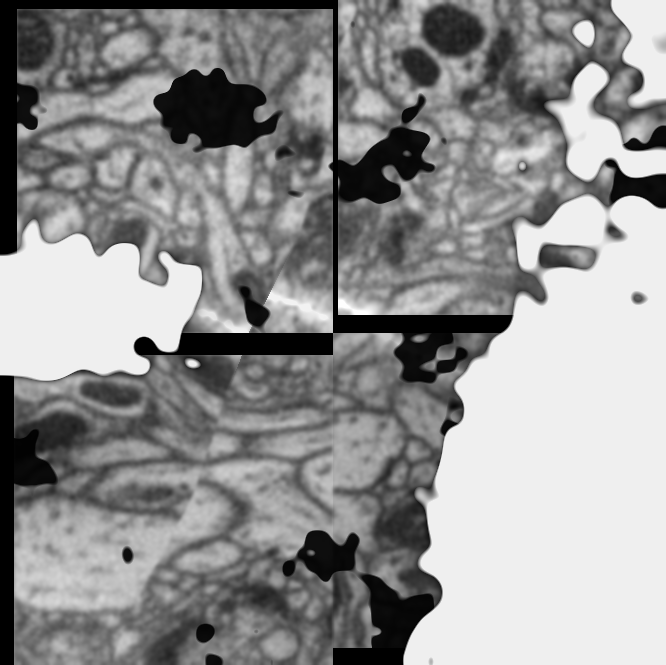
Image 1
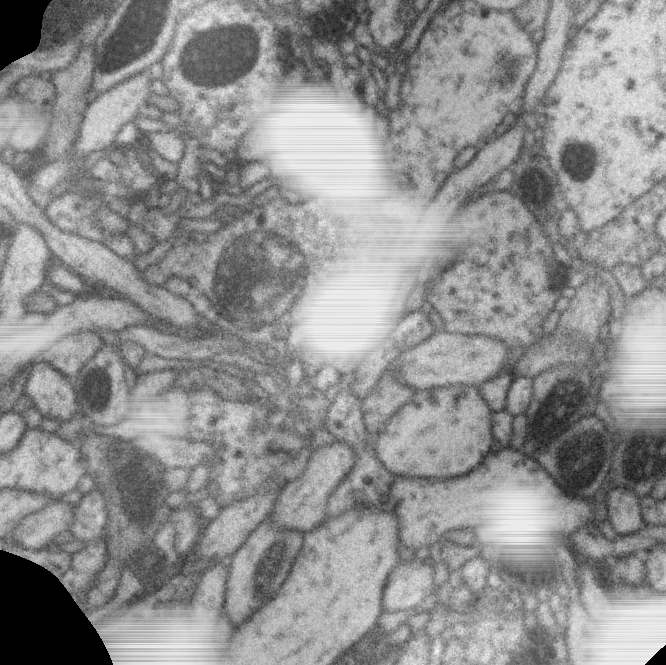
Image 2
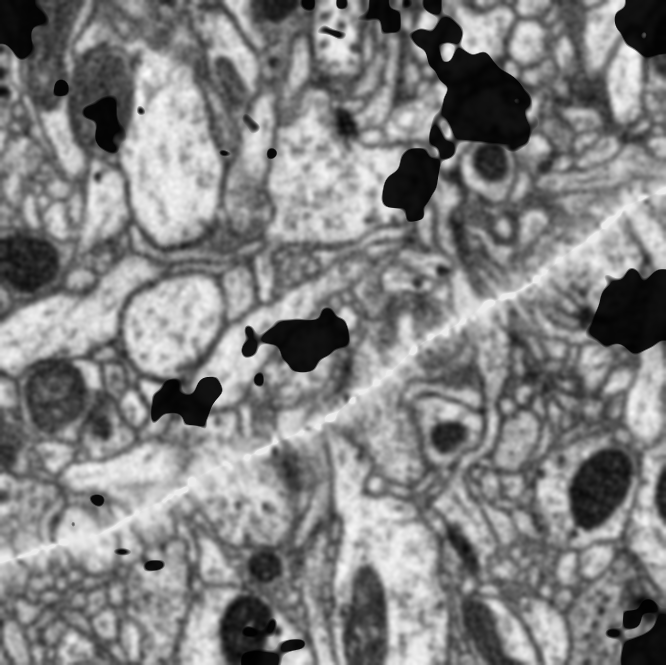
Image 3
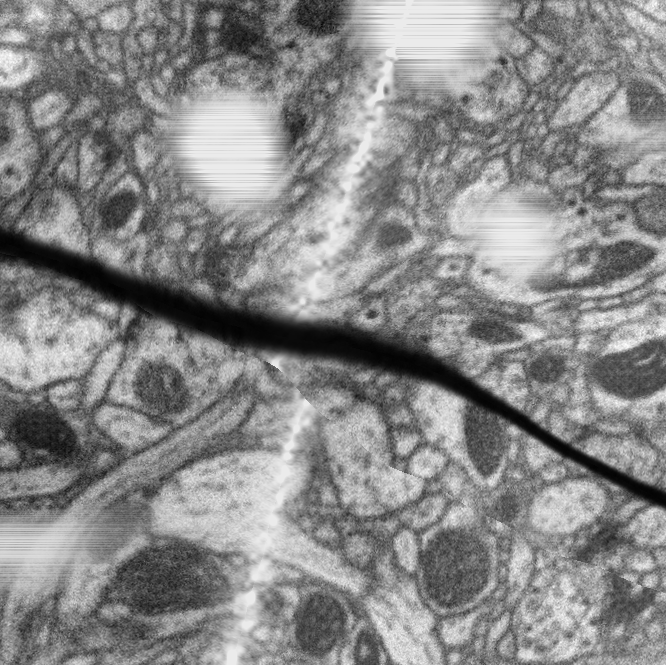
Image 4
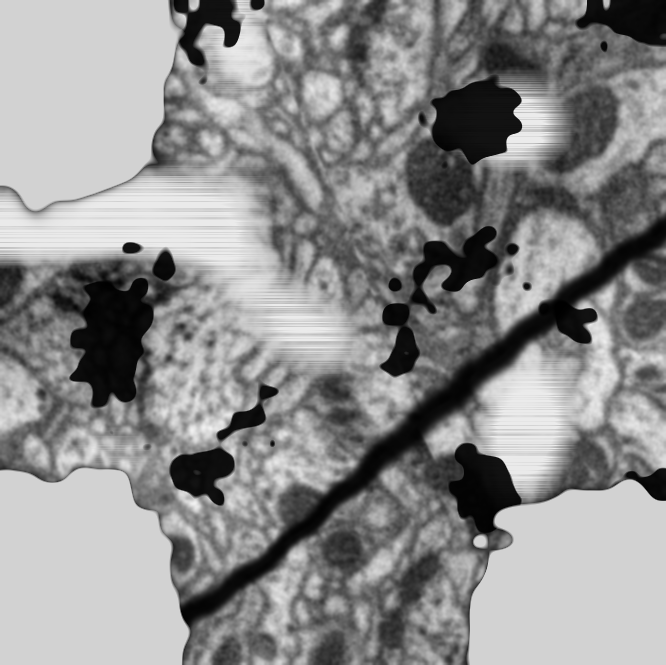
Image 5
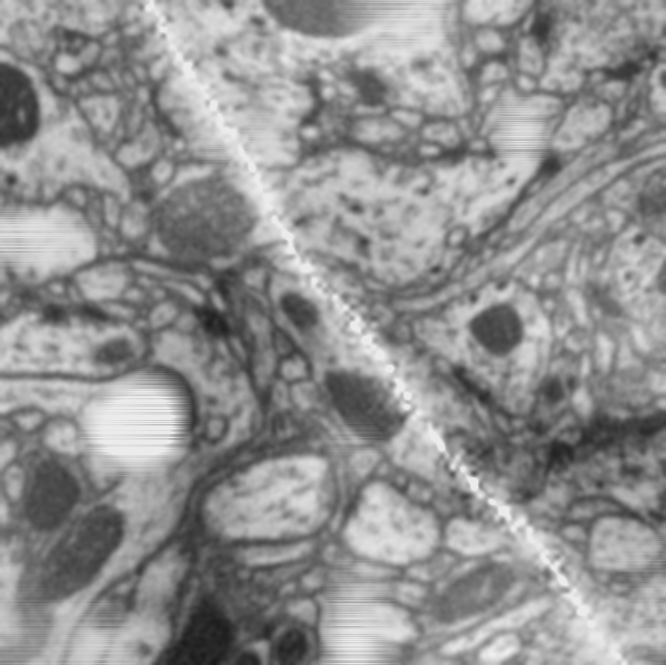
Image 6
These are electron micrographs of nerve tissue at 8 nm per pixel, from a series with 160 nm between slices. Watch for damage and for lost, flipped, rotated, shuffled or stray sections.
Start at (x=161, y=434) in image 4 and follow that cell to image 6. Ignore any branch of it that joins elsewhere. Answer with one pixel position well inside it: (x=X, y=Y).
(x=57, y=435)

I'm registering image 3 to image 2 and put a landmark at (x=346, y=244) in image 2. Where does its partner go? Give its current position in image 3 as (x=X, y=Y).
(x=383, y=406)

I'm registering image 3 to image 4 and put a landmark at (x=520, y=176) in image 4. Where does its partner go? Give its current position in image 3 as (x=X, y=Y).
(x=473, y=557)

